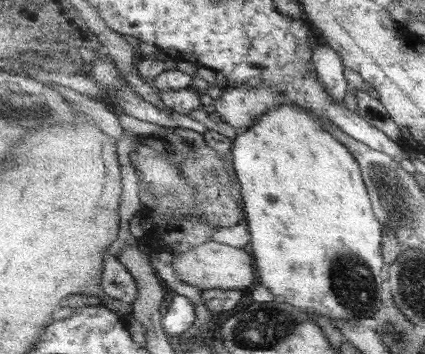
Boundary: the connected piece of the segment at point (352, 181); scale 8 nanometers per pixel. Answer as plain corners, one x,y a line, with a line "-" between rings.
285,104
268,111
263,117
255,121
255,124
245,132
239,134
234,139
232,146
234,169
237,173
244,196
244,206
246,212
247,224
251,232
251,250
255,259
259,282
263,286
269,286
273,294
282,298
283,302
301,308
301,312
309,314
312,318
315,316
327,316
334,320
355,320
355,318
371,318
377,310
383,308
383,298
381,298
381,284
386,279
387,258
383,252
384,227
377,218
376,211
372,205
368,186
364,180
364,175
355,156
348,146
331,131
325,127
321,119
317,119
309,112
299,109
298,107

